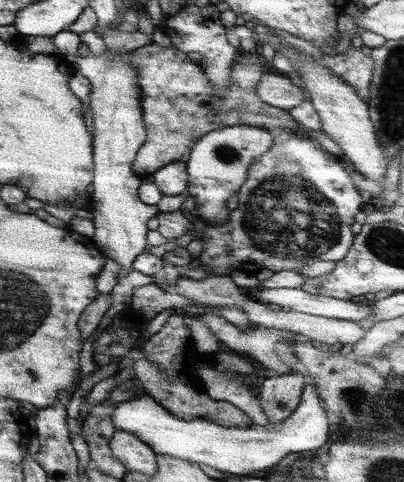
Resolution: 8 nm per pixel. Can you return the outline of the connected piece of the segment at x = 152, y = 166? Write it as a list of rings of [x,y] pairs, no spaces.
[[[152,42],[143,47],[136,48],[130,54],[130,64],[137,70],[140,87],[143,121],[146,127],[146,142],[139,148],[135,161],[132,163],[133,171],[137,176],[155,174],[161,167],[182,161],[187,163],[192,147],[209,131],[223,129],[233,125],[247,125],[255,128],[265,128],[268,131],[279,130],[301,132],[298,123],[284,110],[259,99],[256,87],[263,76],[268,73],[257,52],[242,52],[231,64],[230,84],[224,94],[217,96],[214,89],[199,65],[193,62],[185,52],[176,47],[164,48]]]

